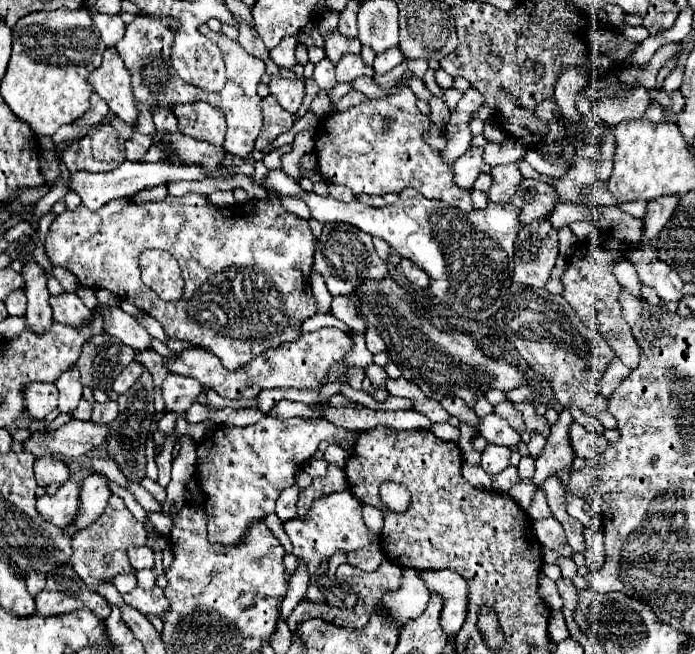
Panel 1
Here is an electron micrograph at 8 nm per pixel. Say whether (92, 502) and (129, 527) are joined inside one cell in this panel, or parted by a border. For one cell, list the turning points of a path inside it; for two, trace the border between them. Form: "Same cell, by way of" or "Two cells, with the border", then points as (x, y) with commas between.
Two cells, with the border (72, 537), (76, 534), (76, 531), (90, 526), (103, 514), (112, 495)

